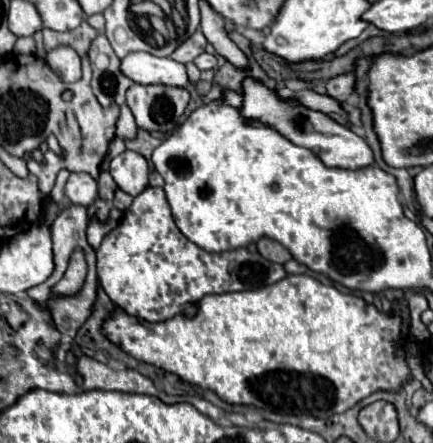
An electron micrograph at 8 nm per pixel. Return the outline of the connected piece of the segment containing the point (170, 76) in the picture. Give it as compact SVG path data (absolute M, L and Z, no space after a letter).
M129 53L121 59L121 71L141 85L169 85L187 89L191 85L187 69L171 57L155 57L149 53Z

